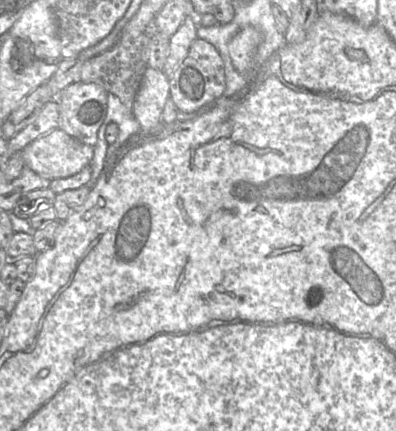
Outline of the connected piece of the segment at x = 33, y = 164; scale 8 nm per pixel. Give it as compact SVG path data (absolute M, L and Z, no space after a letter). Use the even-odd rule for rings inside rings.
M56 128L18 153L25 166L43 178L54 180L73 176L88 166L94 148Z

